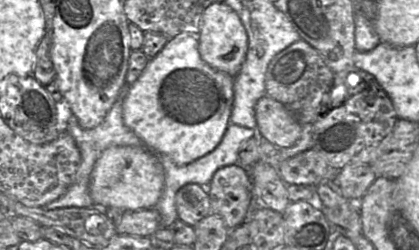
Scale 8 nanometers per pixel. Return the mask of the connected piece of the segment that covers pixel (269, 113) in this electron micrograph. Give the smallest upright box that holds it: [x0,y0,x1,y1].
[255,95,302,148]

